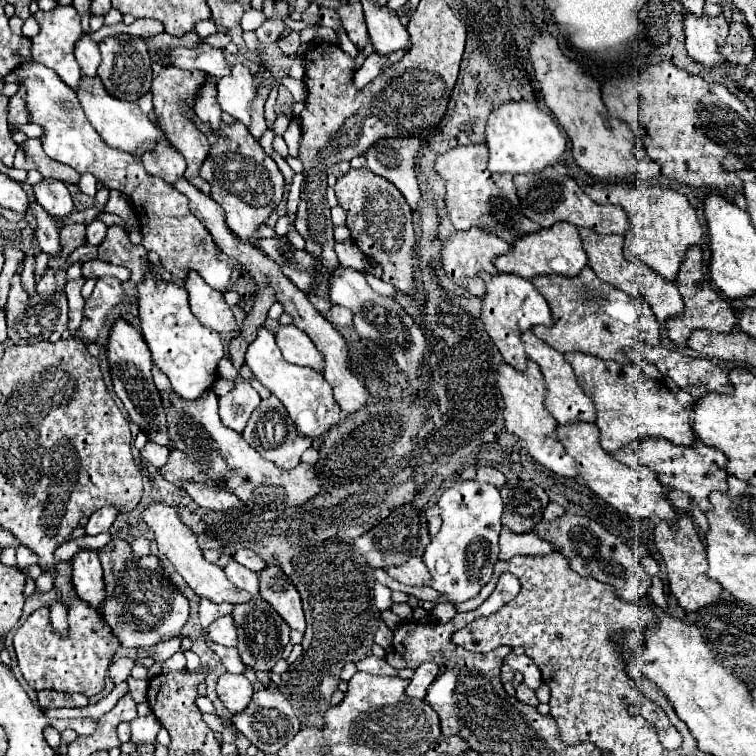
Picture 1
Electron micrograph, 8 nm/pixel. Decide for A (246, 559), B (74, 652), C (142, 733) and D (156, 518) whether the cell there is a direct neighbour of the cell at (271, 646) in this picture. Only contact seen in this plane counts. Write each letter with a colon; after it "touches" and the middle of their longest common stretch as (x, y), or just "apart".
A: apart
B: apart
C: apart
D: touches (243, 602)

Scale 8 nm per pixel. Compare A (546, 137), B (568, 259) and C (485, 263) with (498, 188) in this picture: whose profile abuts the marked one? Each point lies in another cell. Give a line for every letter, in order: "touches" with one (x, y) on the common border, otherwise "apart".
A: touches (487, 163)
B: touches (526, 234)
C: touches (487, 230)

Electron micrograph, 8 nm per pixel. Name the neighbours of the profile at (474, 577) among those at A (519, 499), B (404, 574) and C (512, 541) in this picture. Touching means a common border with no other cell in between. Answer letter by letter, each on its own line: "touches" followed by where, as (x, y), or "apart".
A: touches (503, 505)
B: touches (426, 570)
C: touches (498, 542)

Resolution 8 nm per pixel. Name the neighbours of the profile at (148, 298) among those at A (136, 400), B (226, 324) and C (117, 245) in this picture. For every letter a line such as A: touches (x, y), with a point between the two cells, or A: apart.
A: touches (147, 346)
B: touches (196, 316)
C: touches (144, 274)

